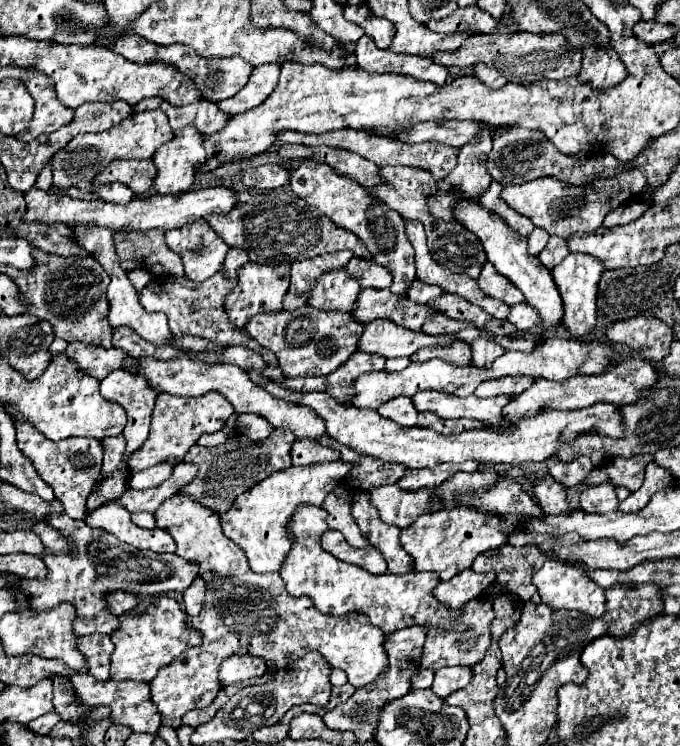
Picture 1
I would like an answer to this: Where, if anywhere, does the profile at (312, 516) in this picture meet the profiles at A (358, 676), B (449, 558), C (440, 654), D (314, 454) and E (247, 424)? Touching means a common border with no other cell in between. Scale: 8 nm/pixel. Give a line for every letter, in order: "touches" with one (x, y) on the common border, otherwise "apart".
A: touches (328, 613)
B: touches (430, 571)
C: touches (452, 625)
D: apart
E: apart

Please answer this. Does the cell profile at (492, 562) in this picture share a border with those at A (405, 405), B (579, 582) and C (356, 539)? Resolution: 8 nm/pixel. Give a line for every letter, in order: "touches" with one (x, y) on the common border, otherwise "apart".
A: apart
B: touches (538, 569)
C: apart

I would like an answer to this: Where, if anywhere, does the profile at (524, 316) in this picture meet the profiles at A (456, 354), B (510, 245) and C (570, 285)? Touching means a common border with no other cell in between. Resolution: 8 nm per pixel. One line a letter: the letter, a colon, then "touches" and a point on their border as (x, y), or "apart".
A: apart
B: touches (534, 308)
C: apart

